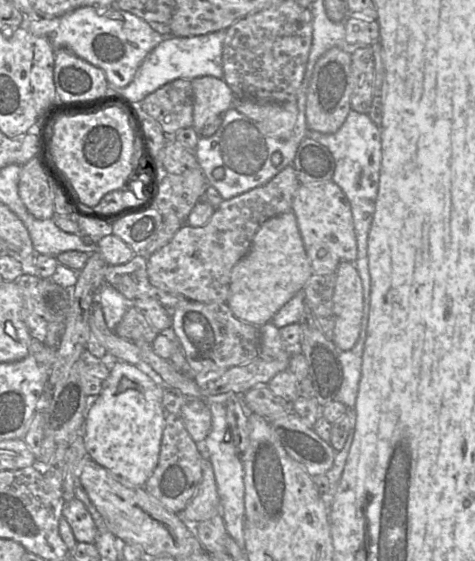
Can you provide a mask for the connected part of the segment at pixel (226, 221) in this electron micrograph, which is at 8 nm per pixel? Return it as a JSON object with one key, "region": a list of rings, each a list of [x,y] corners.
{"region":[[[288,165],[266,184],[222,201],[204,226],[192,227],[184,223],[169,243],[147,256],[150,283],[165,292],[178,294],[191,301],[226,303],[232,268],[247,254],[252,239],[262,223],[274,216],[292,211],[292,200],[299,185],[293,166]]]}

